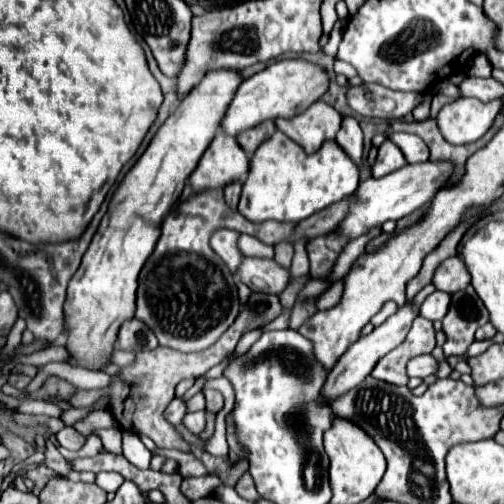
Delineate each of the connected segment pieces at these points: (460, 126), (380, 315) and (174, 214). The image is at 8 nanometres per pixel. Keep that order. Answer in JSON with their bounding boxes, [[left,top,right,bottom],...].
[[437,98,503,144],[371,302,397,326],[135,192,295,352]]

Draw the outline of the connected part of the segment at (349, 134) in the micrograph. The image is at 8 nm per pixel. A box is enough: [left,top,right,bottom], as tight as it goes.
[335,116,363,168]

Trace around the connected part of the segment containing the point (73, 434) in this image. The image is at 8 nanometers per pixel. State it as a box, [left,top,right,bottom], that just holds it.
[55,428,87,450]

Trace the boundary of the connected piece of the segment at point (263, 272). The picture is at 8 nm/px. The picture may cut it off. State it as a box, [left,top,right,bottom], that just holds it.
[235,256,289,294]

